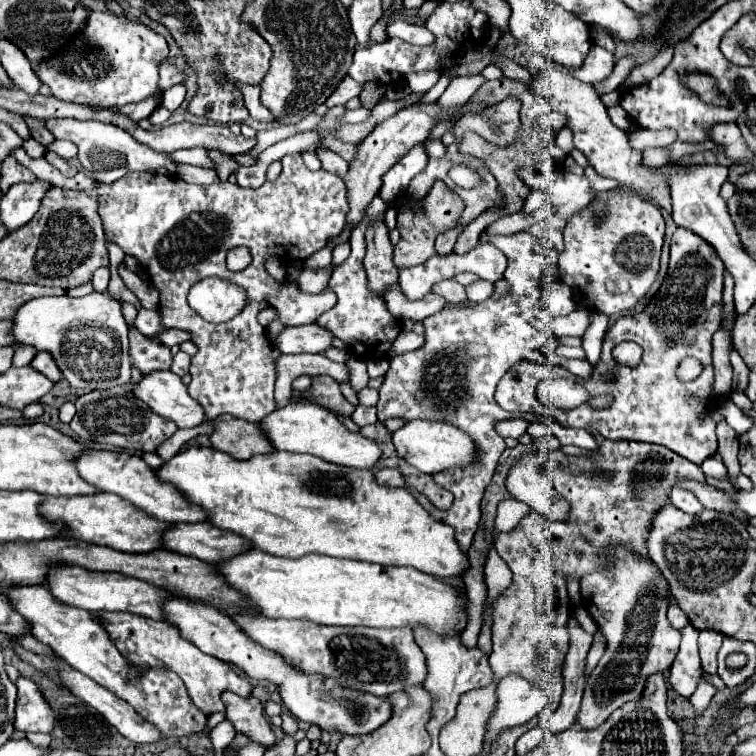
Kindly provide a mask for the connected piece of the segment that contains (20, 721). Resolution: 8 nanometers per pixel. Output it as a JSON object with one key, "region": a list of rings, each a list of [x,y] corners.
{"region":[[[20,677],[16,681],[18,687],[18,699],[16,699],[16,719],[14,729],[18,731],[42,731],[50,733],[56,721],[54,711],[48,707],[44,697],[40,695],[40,689],[34,681]]]}

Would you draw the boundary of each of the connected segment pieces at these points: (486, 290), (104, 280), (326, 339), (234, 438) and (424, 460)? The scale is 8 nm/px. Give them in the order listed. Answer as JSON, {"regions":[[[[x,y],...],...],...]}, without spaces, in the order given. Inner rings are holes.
{"regions":[[[[476,281],[476,283],[470,283],[466,287],[466,291],[468,291],[470,301],[484,301],[484,299],[488,299],[492,295],[494,285],[488,283],[488,281]]],[[[100,267],[94,277],[92,277],[92,283],[94,283],[94,289],[96,291],[106,291],[106,285],[110,281],[110,267]]],[[[310,323],[310,325],[298,325],[288,327],[280,333],[276,339],[276,347],[282,353],[322,353],[328,347],[332,347],[334,335],[332,331]]],[[[228,413],[212,419],[210,423],[214,425],[214,431],[210,433],[210,443],[214,449],[220,449],[234,457],[244,457],[244,459],[256,453],[272,451],[272,445],[268,445],[268,439],[254,423],[236,419]]],[[[406,421],[404,427],[392,431],[392,443],[396,447],[398,457],[402,457],[406,463],[412,467],[420,469],[422,473],[436,473],[452,467],[464,467],[468,461],[474,459],[474,443],[468,439],[468,435],[460,433],[460,429],[448,425],[448,423],[438,423],[438,421]]]]}

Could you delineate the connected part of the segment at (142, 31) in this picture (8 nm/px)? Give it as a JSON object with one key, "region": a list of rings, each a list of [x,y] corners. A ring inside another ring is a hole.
{"region":[[[90,11],[82,31],[48,59],[32,65],[36,77],[46,83],[54,97],[72,103],[122,107],[158,95],[158,69],[168,57],[162,35],[126,15]]]}

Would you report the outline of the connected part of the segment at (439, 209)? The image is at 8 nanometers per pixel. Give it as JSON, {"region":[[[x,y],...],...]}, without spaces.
{"region":[[[444,185],[432,187],[432,191],[422,199],[414,199],[414,197],[404,195],[404,197],[394,199],[394,203],[398,203],[396,229],[400,231],[400,241],[394,247],[394,263],[398,267],[422,265],[430,257],[434,257],[436,255],[436,249],[434,249],[436,237],[444,231],[458,227],[458,219],[462,215],[462,199]]]}

